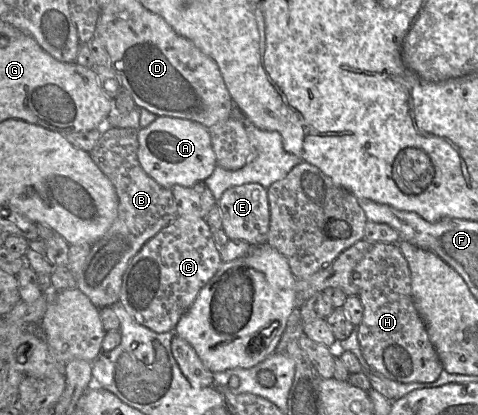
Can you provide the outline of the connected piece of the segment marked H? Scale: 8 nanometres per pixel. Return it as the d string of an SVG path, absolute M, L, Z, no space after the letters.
M359 240L315 274L297 279L295 307L300 308L315 293L329 287L359 297L363 317L358 341L372 373L399 383L430 383L439 378L444 368L414 305L411 273L399 244Z

